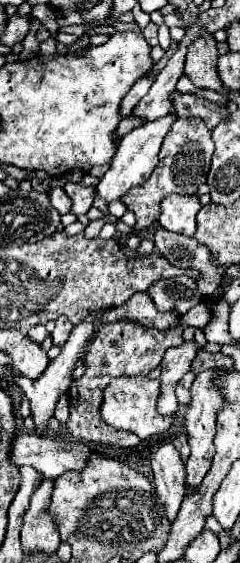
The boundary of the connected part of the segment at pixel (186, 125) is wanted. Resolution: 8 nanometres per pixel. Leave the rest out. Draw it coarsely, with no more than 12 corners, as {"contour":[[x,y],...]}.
{"contour":[[177,118],[151,178],[121,202],[145,232],[167,194],[197,194],[213,156],[199,118]]}

